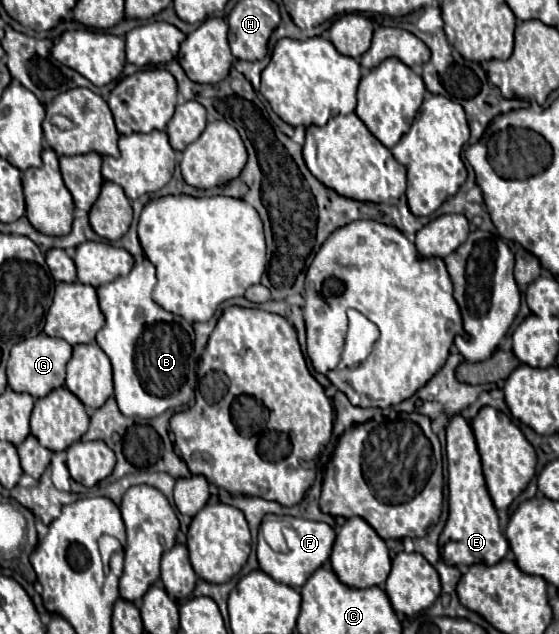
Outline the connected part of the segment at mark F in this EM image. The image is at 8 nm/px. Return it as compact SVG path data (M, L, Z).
M291 518L291 528L287 530L287 536L289 536L289 542L287 542L289 552L287 554L277 554L267 546L263 536L259 534L257 558L259 558L261 570L267 572L273 580L283 582L283 584L293 586L293 588L299 590L307 582L307 578L329 560L331 548L333 548L333 542L335 542L335 530L325 522L315 522L315 520L305 520L305 518Z

